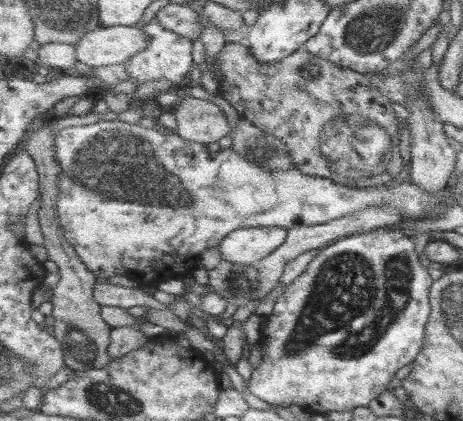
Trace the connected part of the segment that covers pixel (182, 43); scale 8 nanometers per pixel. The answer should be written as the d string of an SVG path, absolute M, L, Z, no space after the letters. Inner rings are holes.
M156 17L148 24L140 26L140 28L146 30L147 34L151 35L151 47L147 47L147 51L143 51L138 56L131 57L129 61L126 61L128 71L130 71L129 80L135 81L137 85L141 85L145 81L159 81L159 79L165 77L165 79L175 83L175 87L177 87L191 71L191 65L193 65L193 43L181 35L167 31Z

